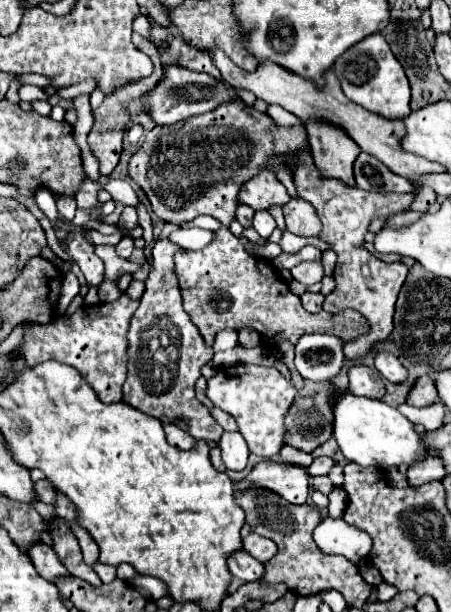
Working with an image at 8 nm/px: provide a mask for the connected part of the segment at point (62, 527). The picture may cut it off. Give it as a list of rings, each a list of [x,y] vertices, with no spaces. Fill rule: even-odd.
[[[56,516],[50,520],[44,520],[44,528],[52,538],[52,550],[58,554],[58,558],[66,566],[66,570],[72,576],[82,578],[92,586],[100,586],[102,582],[100,582],[98,574],[94,572],[94,568],[82,560],[82,550],[80,550],[78,538],[74,536],[70,522]]]

